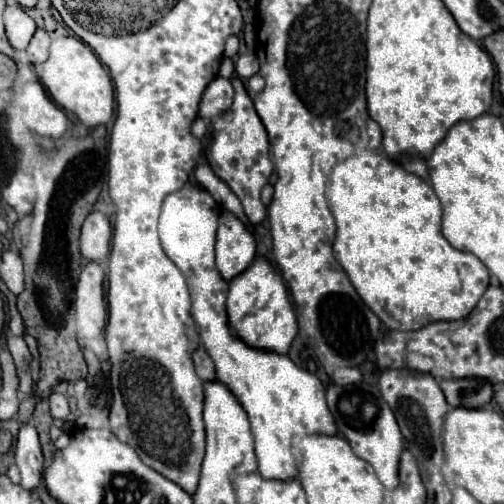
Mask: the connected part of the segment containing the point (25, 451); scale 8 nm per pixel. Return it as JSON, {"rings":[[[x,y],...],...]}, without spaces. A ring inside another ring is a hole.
{"rings":[[[25,424],[19,430],[17,448],[15,448],[15,464],[21,472],[21,486],[33,492],[43,480],[43,464],[45,464],[39,436],[33,424]]]}

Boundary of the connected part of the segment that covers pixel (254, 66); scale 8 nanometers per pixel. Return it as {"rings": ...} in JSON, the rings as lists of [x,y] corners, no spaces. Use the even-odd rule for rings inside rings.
{"rings":[[[247,52],[243,56],[239,56],[237,64],[235,64],[235,72],[239,78],[251,78],[253,74],[259,72],[259,62],[257,56],[253,52]]]}

